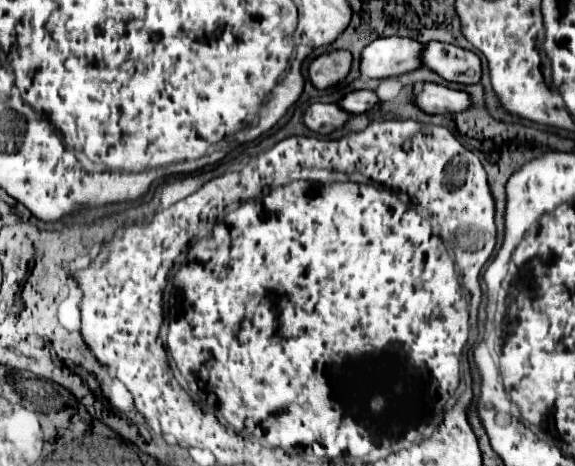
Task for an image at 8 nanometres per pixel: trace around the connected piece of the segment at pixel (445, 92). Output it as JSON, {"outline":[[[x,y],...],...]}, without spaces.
{"outline":[[[426,83],[424,91],[416,97],[416,105],[426,113],[448,115],[448,113],[460,113],[470,109],[472,99],[466,91],[454,91],[442,85]]]}

